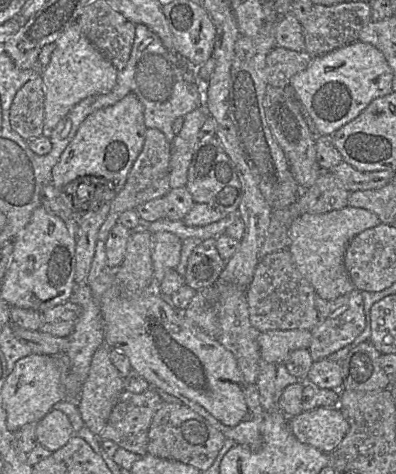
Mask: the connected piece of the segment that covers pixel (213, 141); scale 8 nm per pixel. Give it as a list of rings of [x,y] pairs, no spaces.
[[[216,135],[201,136],[188,168],[186,187],[194,203],[206,203],[222,214],[238,210],[242,188],[236,167]]]

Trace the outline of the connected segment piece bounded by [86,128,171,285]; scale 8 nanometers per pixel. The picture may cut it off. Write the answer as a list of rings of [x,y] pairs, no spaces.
[[[147,128],[145,131],[143,148],[127,175],[124,187],[110,201],[109,213],[98,231],[95,253],[89,274],[86,278],[86,283],[88,285],[94,282],[107,269],[106,240],[112,227],[118,223],[120,214],[126,210],[135,209],[137,206],[147,201],[166,196],[171,189],[169,185],[169,172],[170,142],[160,130]]]

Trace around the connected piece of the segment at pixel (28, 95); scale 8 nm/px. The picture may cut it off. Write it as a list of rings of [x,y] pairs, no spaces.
[[[41,74],[27,81],[15,94],[10,107],[10,124],[23,139],[30,140],[45,134],[44,100]]]

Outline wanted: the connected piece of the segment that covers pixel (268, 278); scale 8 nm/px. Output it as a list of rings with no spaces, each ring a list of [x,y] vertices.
[[[289,249],[272,252],[260,259],[246,291],[250,323],[260,332],[293,329],[311,331],[318,323],[315,295],[313,287],[297,269]]]

